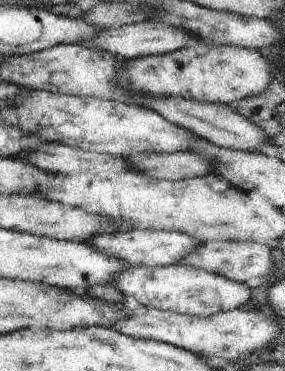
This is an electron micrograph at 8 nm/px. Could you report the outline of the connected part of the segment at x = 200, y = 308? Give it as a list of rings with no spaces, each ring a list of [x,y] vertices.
[[[178,263],[159,267],[126,266],[115,274],[112,286],[125,296],[134,296],[144,306],[195,317],[239,309],[250,300],[250,287],[247,284]]]

